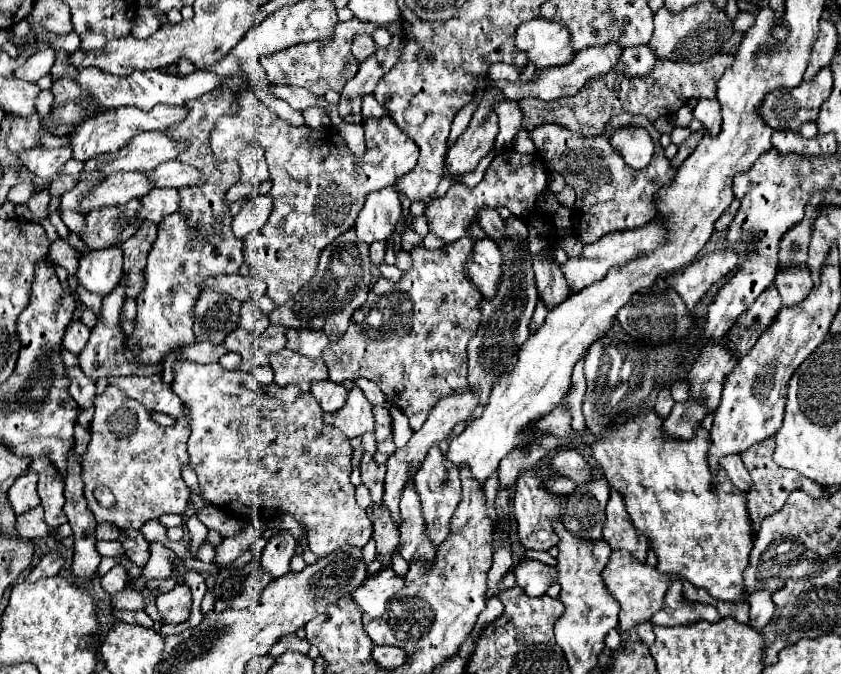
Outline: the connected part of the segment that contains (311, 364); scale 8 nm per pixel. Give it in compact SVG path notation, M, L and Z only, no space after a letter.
M289 348L271 354L271 368L275 372L277 386L297 386L303 392L309 392L311 382L327 378L327 366L321 358L307 358Z

